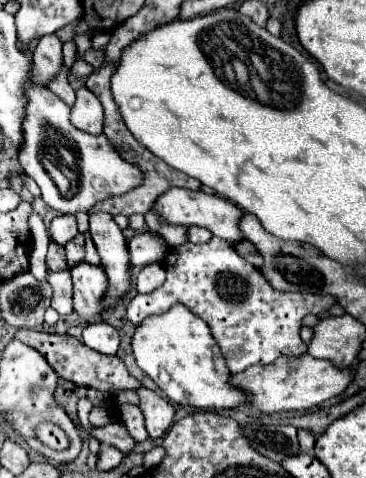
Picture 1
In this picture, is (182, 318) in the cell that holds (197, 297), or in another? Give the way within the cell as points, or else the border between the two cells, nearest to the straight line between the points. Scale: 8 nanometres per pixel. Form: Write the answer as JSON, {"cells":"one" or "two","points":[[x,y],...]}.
{"cells":"two","points":[[136,327],[141,322],[144,322],[145,318],[152,315],[162,315],[173,304],[181,303],[207,323],[223,355]]}

